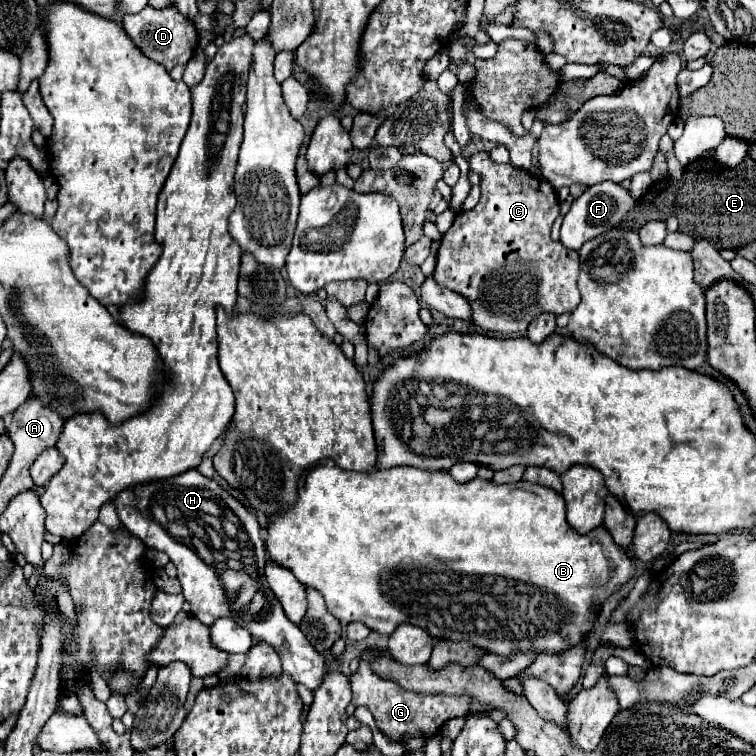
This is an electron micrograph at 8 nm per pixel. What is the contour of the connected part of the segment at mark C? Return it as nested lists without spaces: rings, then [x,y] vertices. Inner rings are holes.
[[[478,152],[468,158],[470,172],[480,174],[482,198],[476,208],[460,212],[450,230],[442,236],[438,250],[438,262],[432,278],[436,284],[462,294],[470,300],[474,312],[474,324],[494,332],[524,332],[530,320],[542,312],[562,314],[572,312],[580,304],[580,292],[576,286],[580,274],[580,256],[576,250],[564,248],[564,244],[550,238],[550,228],[560,214],[558,196],[544,178],[512,168],[510,164],[496,164],[490,154]]]

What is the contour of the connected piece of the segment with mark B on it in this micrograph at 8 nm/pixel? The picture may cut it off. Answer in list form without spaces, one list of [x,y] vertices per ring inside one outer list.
[[[324,460],[322,464],[316,464],[304,472],[298,486],[298,502],[294,508],[290,508],[286,514],[276,514],[270,518],[268,524],[268,538],[266,538],[266,550],[270,558],[292,570],[294,576],[304,584],[316,588],[324,598],[328,610],[342,622],[362,622],[370,630],[378,634],[390,636],[400,624],[408,622],[420,628],[426,628],[426,632],[438,640],[464,640],[468,644],[476,644],[478,648],[484,648],[490,654],[498,656],[510,656],[512,652],[552,652],[560,654],[568,648],[580,644],[586,634],[592,632],[594,622],[598,618],[598,610],[610,600],[624,584],[628,584],[632,578],[636,578],[636,564],[628,556],[626,550],[622,550],[610,536],[610,532],[602,526],[594,528],[588,534],[578,534],[568,526],[566,520],[566,508],[564,498],[540,484],[530,482],[516,482],[516,484],[494,484],[490,480],[474,478],[466,484],[456,482],[448,472],[428,472],[418,468],[392,468],[392,470],[374,470],[370,474],[364,472],[348,472],[338,468],[332,460]]]

